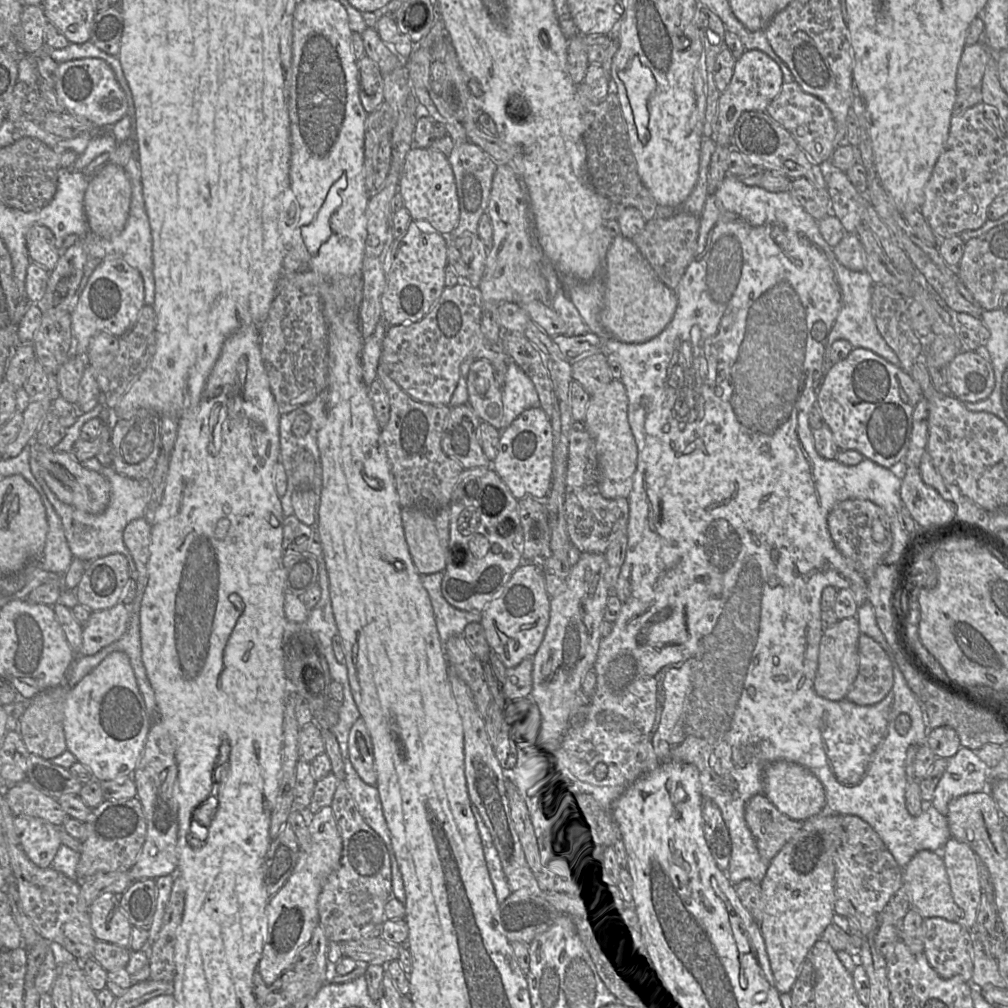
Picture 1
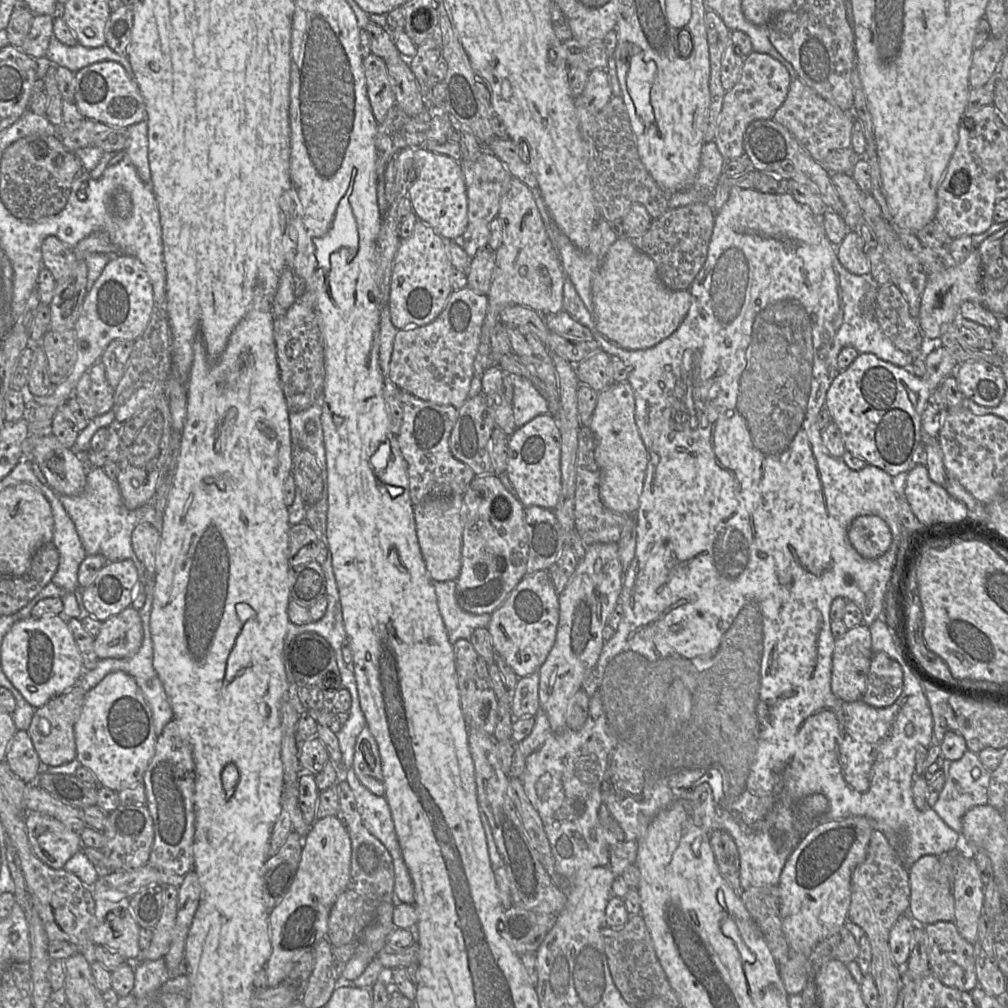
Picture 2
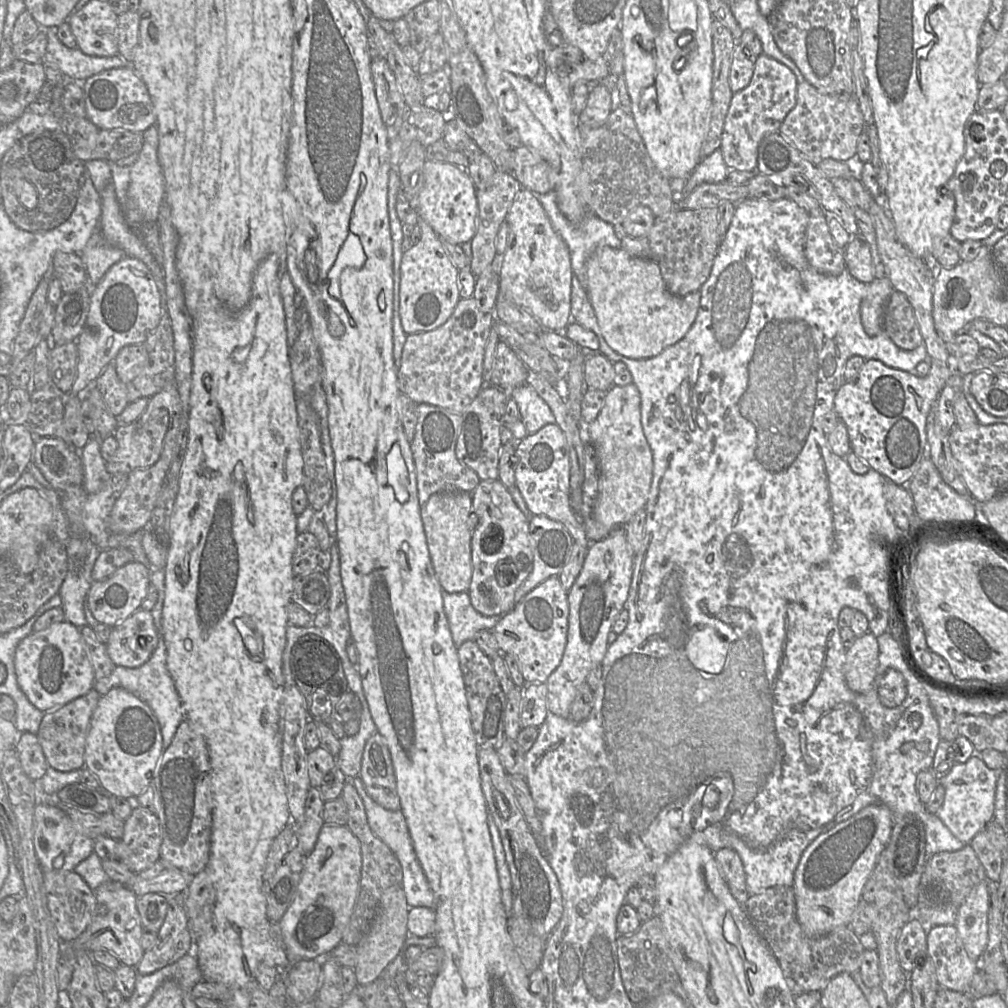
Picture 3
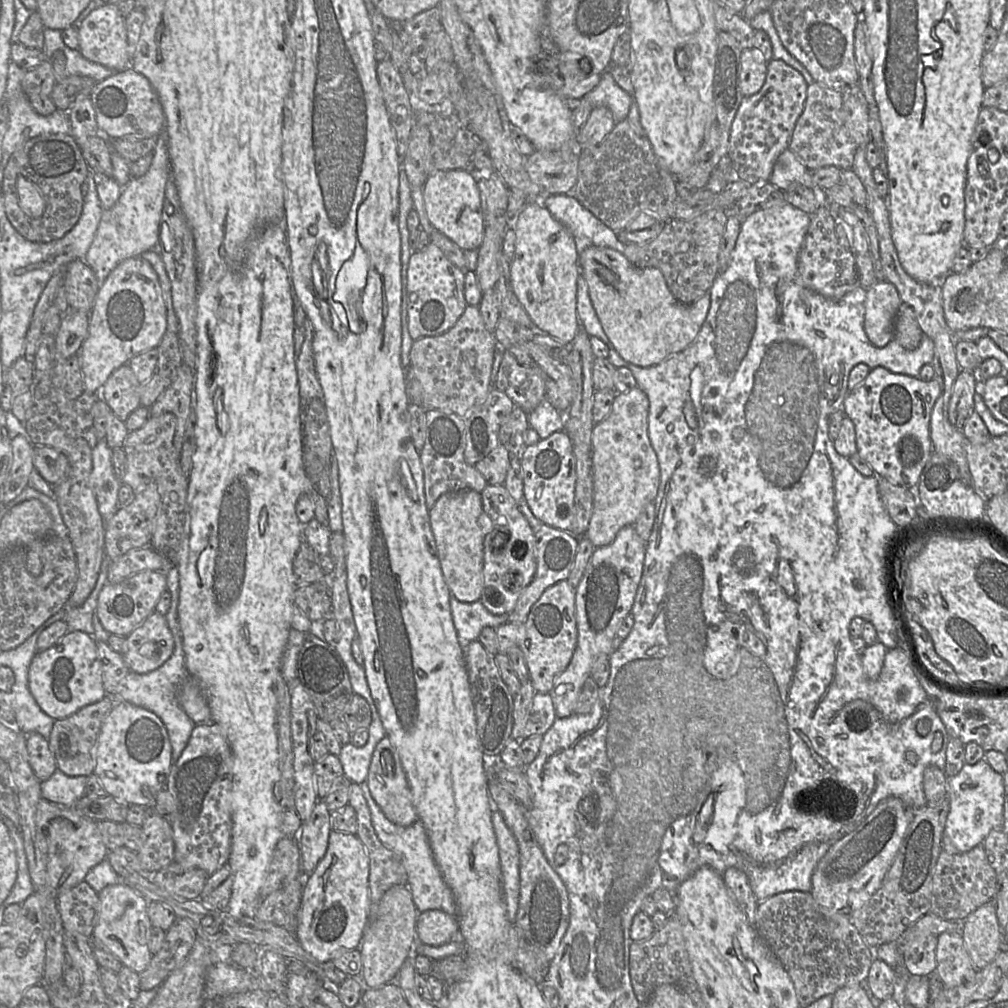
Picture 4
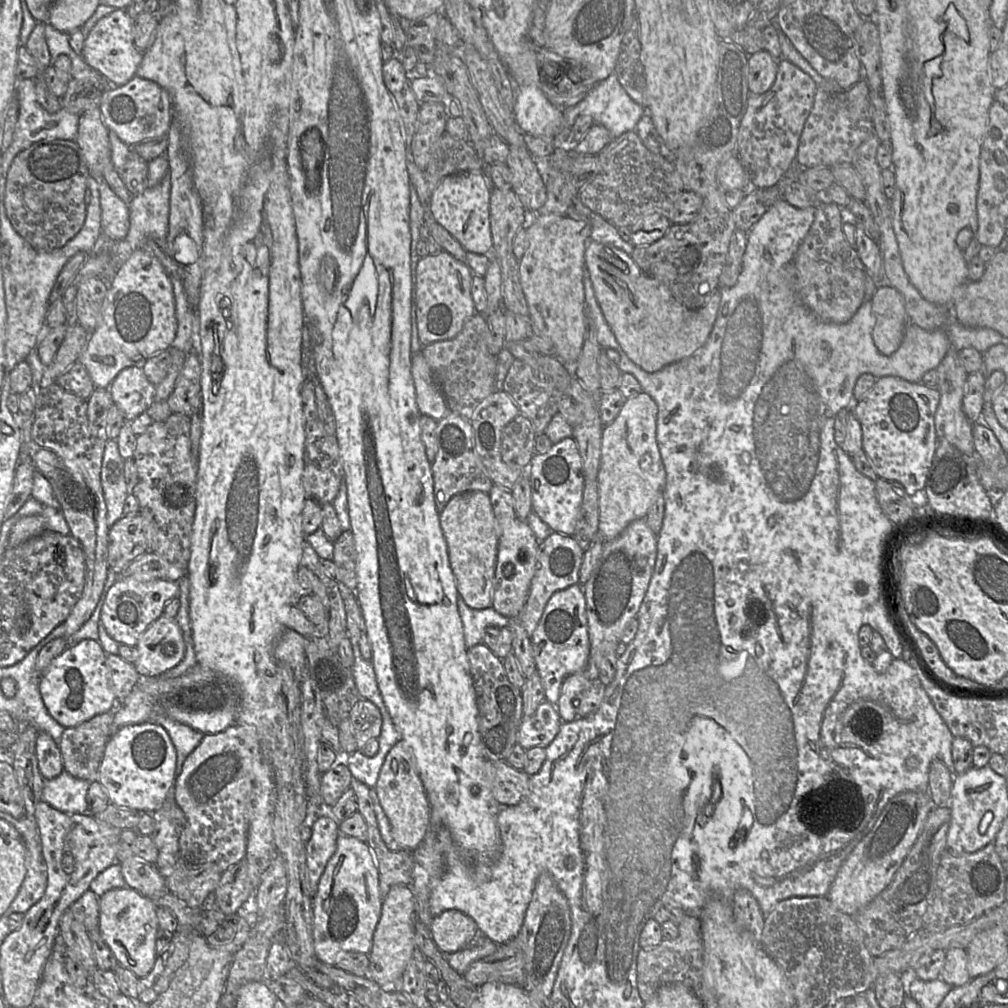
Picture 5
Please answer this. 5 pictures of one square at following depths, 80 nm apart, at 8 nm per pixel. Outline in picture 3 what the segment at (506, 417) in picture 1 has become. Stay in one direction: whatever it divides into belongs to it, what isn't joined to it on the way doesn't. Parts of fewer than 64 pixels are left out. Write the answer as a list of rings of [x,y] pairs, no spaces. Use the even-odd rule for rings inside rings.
[[[529,384],[516,387],[511,396],[517,402],[521,421],[528,434],[534,434],[544,426],[556,423],[550,407]]]

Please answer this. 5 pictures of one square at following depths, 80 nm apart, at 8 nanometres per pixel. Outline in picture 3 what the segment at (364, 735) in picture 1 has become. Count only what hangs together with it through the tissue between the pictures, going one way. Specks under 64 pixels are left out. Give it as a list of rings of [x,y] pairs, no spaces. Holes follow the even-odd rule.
[[[379,733],[372,735],[365,744],[359,777],[376,803],[387,810],[400,810],[391,755],[385,739]]]

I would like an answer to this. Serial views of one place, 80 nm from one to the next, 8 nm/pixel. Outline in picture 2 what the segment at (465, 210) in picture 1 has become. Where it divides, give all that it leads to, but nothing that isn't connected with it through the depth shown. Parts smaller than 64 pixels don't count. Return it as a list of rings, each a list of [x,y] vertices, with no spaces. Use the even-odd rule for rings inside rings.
[[[483,145],[482,153],[475,161],[461,159],[459,164],[464,176],[468,198],[468,225],[462,237],[466,243],[465,251],[472,259],[478,250],[488,247],[490,223],[498,216],[501,198],[513,176],[504,164]]]

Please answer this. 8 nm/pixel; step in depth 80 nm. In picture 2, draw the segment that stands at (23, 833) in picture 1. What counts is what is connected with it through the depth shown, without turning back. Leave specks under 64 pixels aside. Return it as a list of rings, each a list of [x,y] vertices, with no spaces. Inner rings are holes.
[[[27,812],[24,823],[34,854],[52,869],[63,869],[65,863],[81,851],[79,834],[47,814]]]

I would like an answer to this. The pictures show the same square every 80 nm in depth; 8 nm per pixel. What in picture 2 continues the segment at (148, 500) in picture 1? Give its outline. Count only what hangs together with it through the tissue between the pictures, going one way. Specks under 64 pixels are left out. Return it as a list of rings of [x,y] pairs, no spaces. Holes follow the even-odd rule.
[[[91,466],[86,468],[87,482],[84,490],[77,496],[57,494],[67,514],[73,521],[82,545],[88,556],[102,555],[109,562],[130,559],[137,568],[139,584],[145,594],[145,603],[139,610],[143,629],[150,629],[149,611],[152,609],[155,573],[148,574],[143,563],[137,558],[131,542],[131,535],[135,527],[144,522],[150,521],[159,531],[161,518],[154,517],[153,501],[143,506],[130,510],[122,500],[118,482],[112,480],[102,467]]]

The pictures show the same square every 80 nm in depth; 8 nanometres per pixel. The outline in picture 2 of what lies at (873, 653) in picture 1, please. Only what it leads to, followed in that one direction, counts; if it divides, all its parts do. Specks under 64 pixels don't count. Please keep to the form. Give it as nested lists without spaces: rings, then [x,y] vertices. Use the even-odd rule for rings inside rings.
[[[874,653],[867,676],[867,688],[861,700],[876,708],[889,707],[901,696],[903,682],[904,676],[901,666],[885,653]]]

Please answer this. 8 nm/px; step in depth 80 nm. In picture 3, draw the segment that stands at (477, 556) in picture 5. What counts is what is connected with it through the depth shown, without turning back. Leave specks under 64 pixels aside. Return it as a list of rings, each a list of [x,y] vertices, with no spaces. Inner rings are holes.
[[[436,493],[432,495],[426,503],[421,505],[420,513],[431,562],[442,589],[449,593],[467,593],[473,574],[471,538],[473,531],[478,524],[478,517],[472,510],[471,493]]]

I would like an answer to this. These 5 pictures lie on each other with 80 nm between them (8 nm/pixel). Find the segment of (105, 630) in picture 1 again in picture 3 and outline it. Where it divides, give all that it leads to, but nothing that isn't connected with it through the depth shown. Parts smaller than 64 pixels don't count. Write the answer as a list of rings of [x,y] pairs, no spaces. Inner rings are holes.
[[[140,609],[111,628],[105,645],[117,666],[137,668],[150,659],[160,638],[151,611]]]

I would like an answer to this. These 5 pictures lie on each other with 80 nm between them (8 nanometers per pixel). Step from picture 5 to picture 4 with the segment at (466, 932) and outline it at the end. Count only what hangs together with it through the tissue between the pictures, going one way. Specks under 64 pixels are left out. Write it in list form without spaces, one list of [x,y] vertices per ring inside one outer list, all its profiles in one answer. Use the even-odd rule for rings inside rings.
[[[439,910],[419,912],[416,935],[421,942],[429,945],[443,945],[459,938],[459,924],[455,915]]]

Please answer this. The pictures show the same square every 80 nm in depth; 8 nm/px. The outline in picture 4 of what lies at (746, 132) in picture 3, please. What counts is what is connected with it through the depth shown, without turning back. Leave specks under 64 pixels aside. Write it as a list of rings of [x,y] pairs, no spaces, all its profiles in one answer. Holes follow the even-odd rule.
[[[780,59],[767,63],[767,75],[759,92],[744,96],[731,125],[729,149],[734,175],[748,185],[770,181],[779,155],[789,148],[795,124],[804,110],[808,83],[802,74]]]

